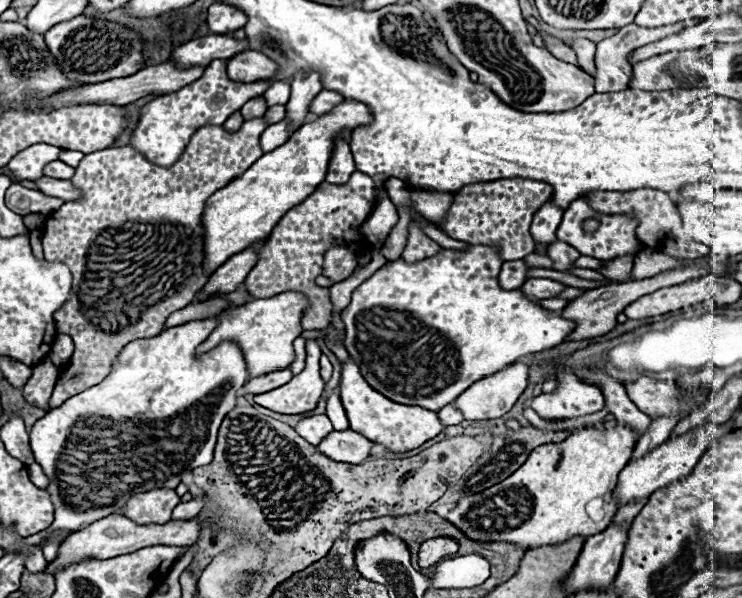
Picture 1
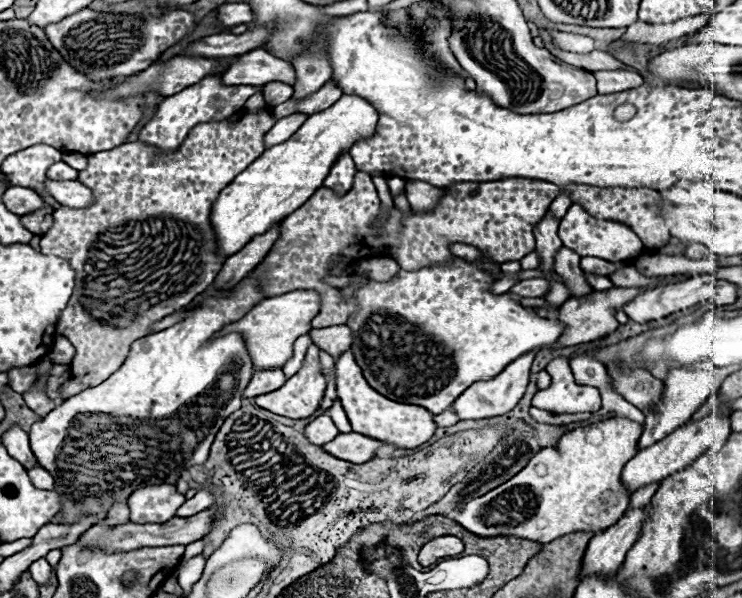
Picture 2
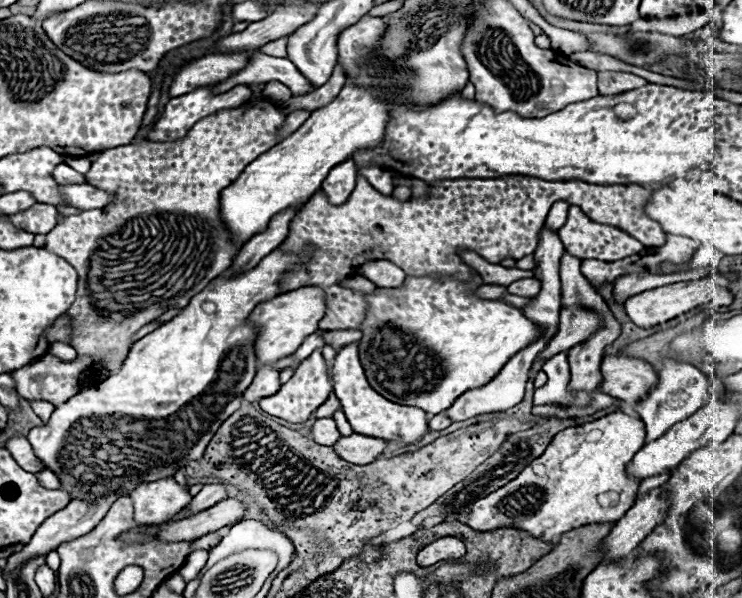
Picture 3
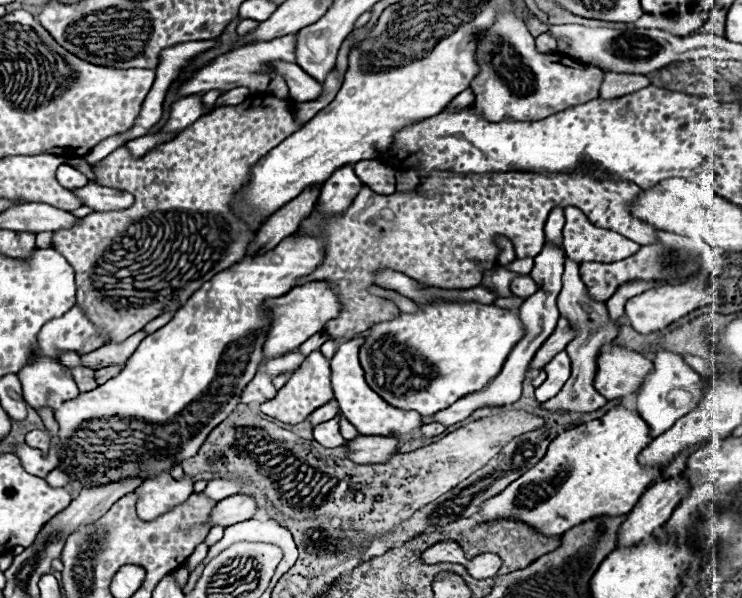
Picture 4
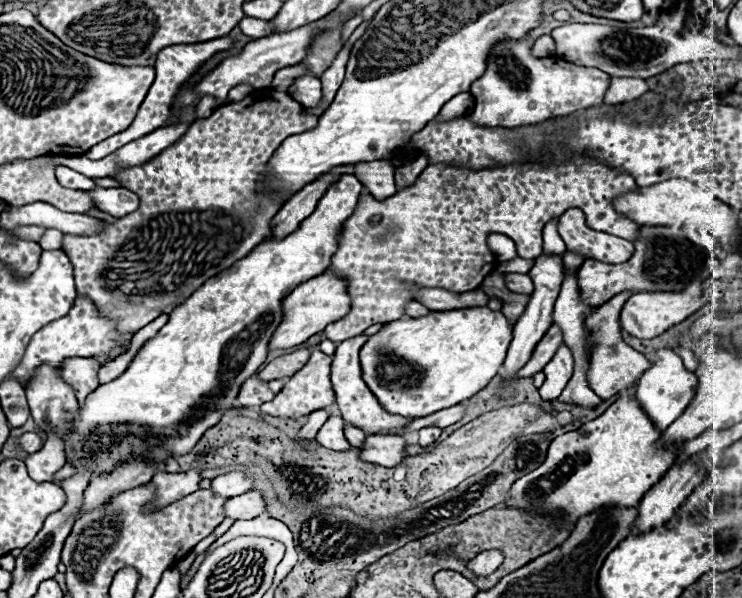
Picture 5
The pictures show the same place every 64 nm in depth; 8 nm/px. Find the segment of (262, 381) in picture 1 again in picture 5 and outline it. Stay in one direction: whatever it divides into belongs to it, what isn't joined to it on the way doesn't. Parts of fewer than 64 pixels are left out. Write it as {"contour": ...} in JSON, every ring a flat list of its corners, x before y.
{"contour":[[256,376,248,378,242,386,240,386,240,392,238,392,238,404,240,406,246,406,246,408,258,408,260,404,272,400,274,394,270,392,268,384,258,380]]}

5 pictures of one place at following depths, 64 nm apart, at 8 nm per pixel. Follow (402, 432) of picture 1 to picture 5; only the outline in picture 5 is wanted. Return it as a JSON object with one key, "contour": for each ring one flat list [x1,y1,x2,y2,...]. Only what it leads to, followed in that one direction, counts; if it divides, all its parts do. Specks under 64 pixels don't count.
{"contour":[[356,336,338,344,336,354,334,354,334,362,332,362,332,386,334,386,334,392,336,392,336,398,338,398,338,408,342,412,342,418,348,424,354,424,354,426,362,428,366,434,380,434,380,432,382,434,388,434,390,430,400,430,412,418,388,414,378,404,376,396,364,384,362,372,360,372,359,351,368,338,368,336]]}

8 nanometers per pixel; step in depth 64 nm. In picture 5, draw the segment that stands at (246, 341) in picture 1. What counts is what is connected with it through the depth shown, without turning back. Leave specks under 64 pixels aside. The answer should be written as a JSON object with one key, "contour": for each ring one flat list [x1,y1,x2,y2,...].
{"contour":[[324,272,320,276,314,276,310,280,300,282,284,300,282,300,282,308,284,308,284,320,282,324,276,328,276,332,272,334,270,340,270,350,274,348,292,348,302,344,304,340,308,340,310,336,322,332,328,324,344,318,350,308,350,294,348,294,348,284,344,280,344,276,334,274,334,272]]}

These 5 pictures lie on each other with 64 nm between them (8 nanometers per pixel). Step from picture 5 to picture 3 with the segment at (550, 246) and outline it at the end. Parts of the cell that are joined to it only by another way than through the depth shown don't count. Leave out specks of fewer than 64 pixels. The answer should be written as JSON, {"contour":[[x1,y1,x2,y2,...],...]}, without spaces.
{"contour":[[556,202,546,218,546,228,552,228,552,232,558,232,558,228,566,222,566,212,568,212,568,204,566,202]]}

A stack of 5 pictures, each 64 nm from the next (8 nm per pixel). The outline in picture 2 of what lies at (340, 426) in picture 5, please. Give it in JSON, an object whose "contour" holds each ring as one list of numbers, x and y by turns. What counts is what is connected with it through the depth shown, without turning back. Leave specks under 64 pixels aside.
{"contour":[[322,414,316,420,312,420,306,428,304,428,304,436,312,442,312,444,326,444,328,440,332,440,332,436,338,436,338,428,334,426,332,418]]}

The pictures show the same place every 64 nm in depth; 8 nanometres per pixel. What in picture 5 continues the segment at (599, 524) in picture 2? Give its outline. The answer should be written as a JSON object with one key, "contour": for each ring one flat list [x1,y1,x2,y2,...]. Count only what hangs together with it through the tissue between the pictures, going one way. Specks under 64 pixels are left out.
{"contour":[[626,392,618,394,618,400,606,408,606,412,586,424,582,424,578,430,566,432,552,440,546,460,532,472,518,478,510,490,510,498,504,502,506,506,516,508,528,508,528,510,552,510,552,508,564,508,568,512,566,522,578,520,584,514,590,514,592,510,600,506,636,506,642,496,656,484,660,478,668,472,668,468,674,464,676,456,682,452,684,444,670,444,670,446,658,446,662,436,662,430,648,420,648,414,640,408,640,402,634,396,628,396]]}

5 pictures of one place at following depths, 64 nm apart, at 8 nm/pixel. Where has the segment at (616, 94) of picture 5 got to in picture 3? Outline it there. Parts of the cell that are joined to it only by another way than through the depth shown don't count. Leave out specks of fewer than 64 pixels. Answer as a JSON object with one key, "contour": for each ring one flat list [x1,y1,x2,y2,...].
{"contour":[[602,72,598,74,598,90,602,96,614,96,646,84,644,78,628,72]]}

